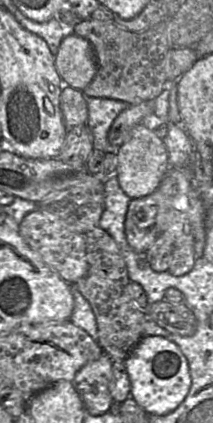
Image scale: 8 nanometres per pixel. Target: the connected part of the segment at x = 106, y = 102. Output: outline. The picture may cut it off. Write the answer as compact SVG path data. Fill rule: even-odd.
M86 96L88 106L87 125L93 135L94 149L104 153L115 152L108 141L108 133L117 116L130 104L109 98Z

